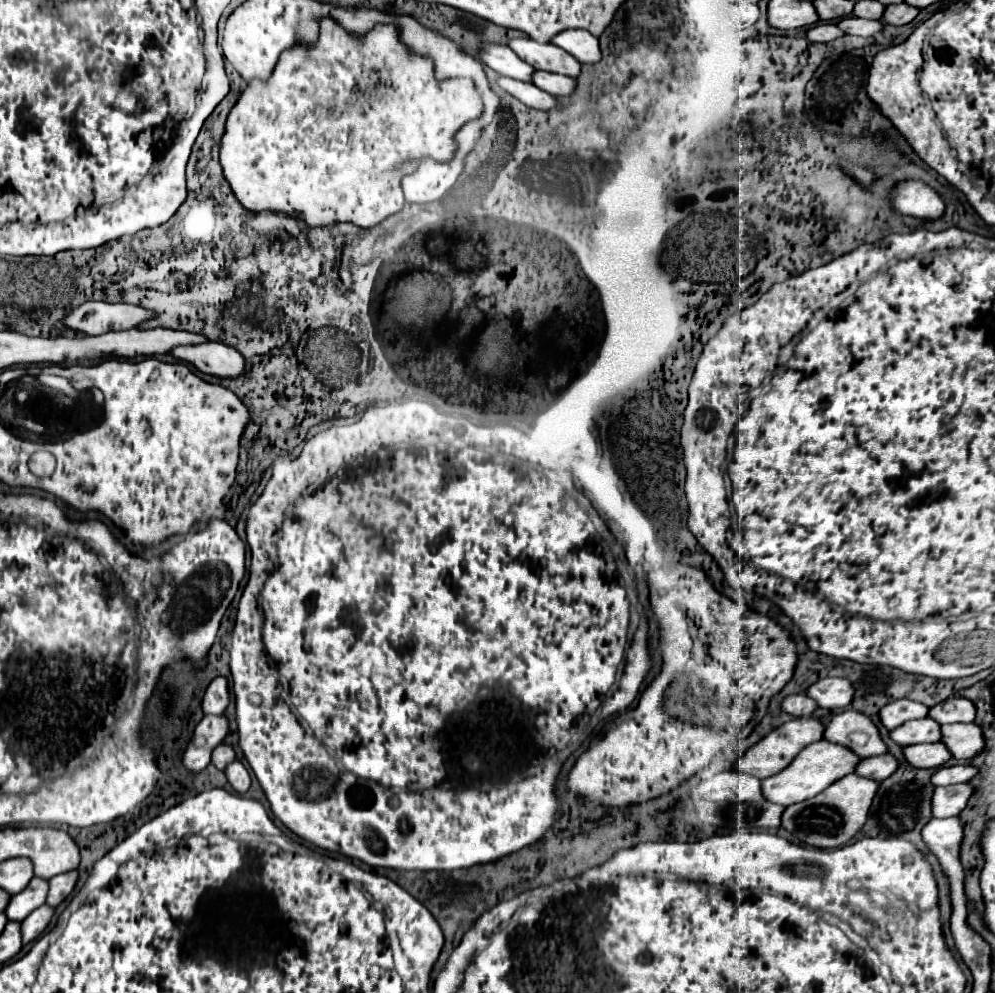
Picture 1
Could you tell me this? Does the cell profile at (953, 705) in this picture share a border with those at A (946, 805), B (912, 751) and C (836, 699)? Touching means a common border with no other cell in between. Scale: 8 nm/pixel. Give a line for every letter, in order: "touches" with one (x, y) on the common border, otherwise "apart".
A: apart
B: apart
C: apart

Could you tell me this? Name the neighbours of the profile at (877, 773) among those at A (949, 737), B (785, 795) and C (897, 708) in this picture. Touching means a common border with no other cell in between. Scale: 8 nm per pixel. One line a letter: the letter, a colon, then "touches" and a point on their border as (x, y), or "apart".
A: apart
B: touches (855, 766)
C: apart

